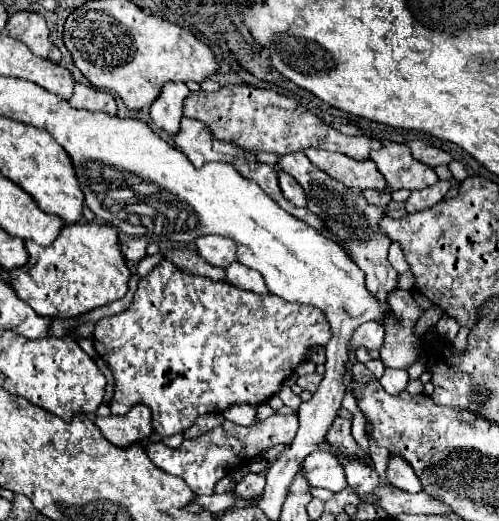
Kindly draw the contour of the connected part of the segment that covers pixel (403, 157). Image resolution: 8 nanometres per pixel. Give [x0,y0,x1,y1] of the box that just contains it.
[371,140,439,194]

